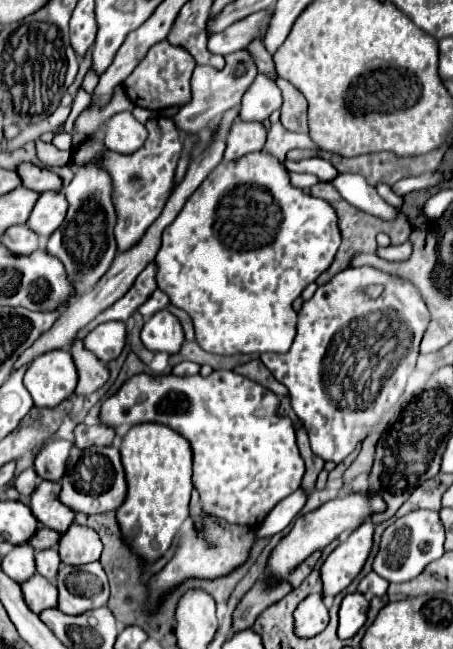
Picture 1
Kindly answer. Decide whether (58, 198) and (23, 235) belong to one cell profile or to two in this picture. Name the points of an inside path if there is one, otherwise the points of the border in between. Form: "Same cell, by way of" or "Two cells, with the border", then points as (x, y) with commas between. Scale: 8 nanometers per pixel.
Two cells, with the border (27, 223), (29, 225), (29, 228), (32, 228), (40, 236), (40, 239), (42, 240), (43, 244)

